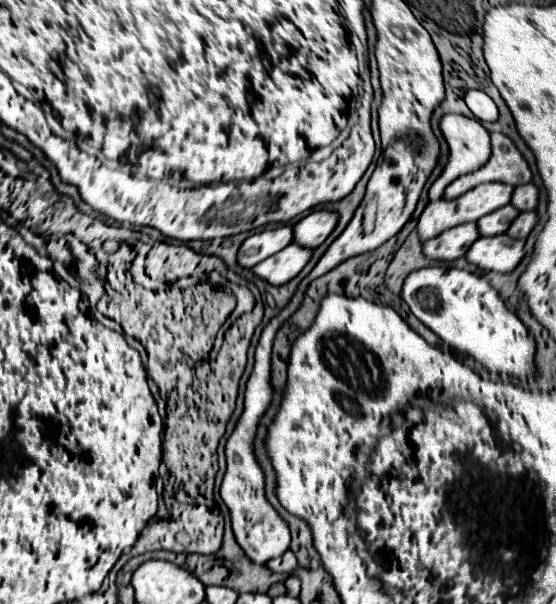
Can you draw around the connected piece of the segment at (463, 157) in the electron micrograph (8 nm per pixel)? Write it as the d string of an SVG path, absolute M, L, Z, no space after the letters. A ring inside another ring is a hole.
M444 115L440 129L450 147L448 163L468 163L468 173L472 173L490 159L490 133L478 119L464 115Z

